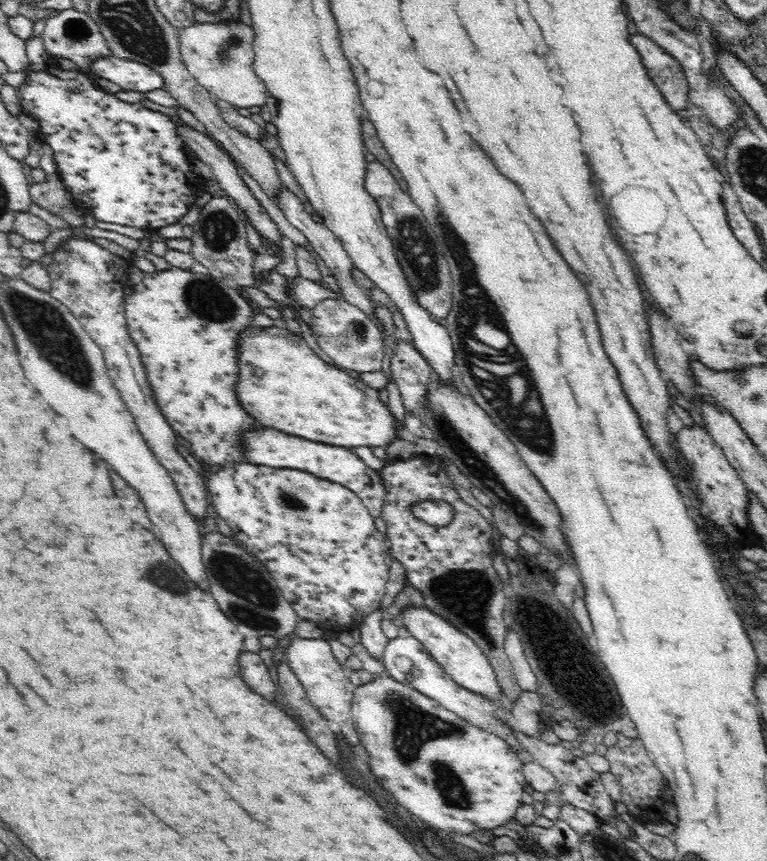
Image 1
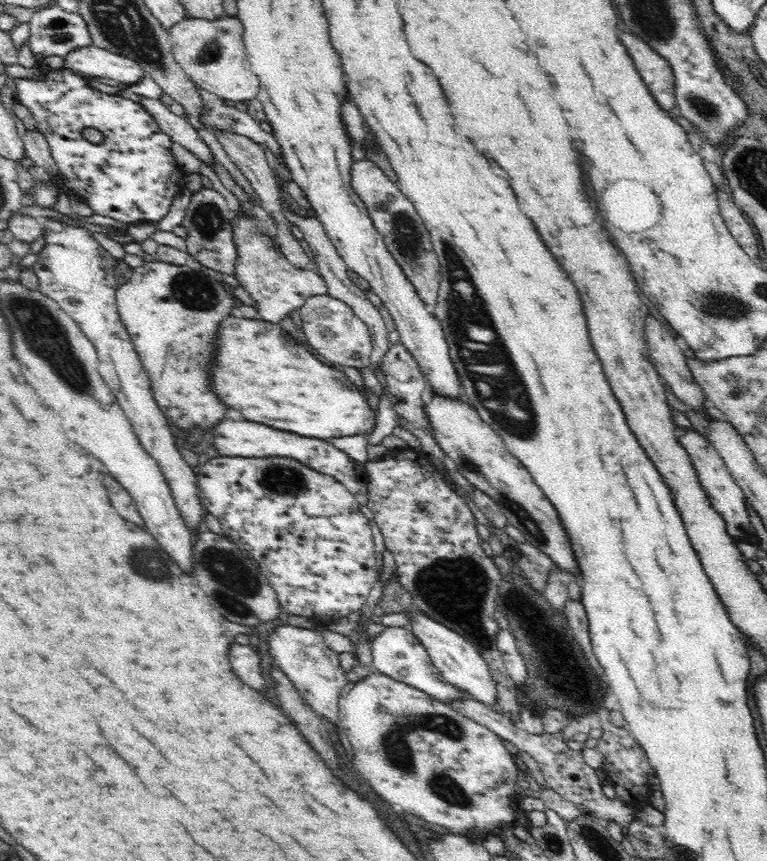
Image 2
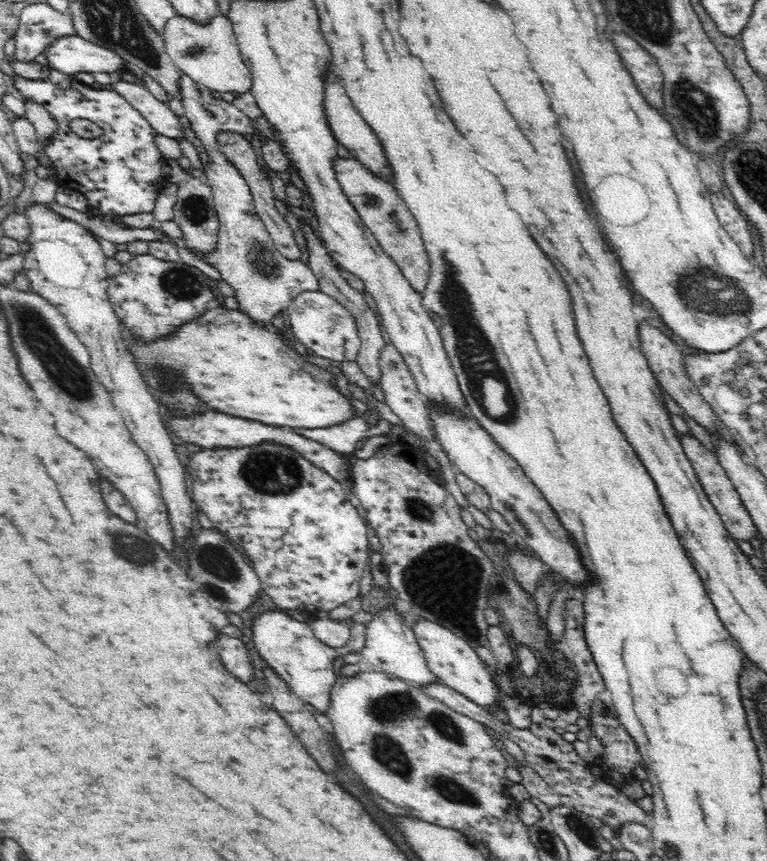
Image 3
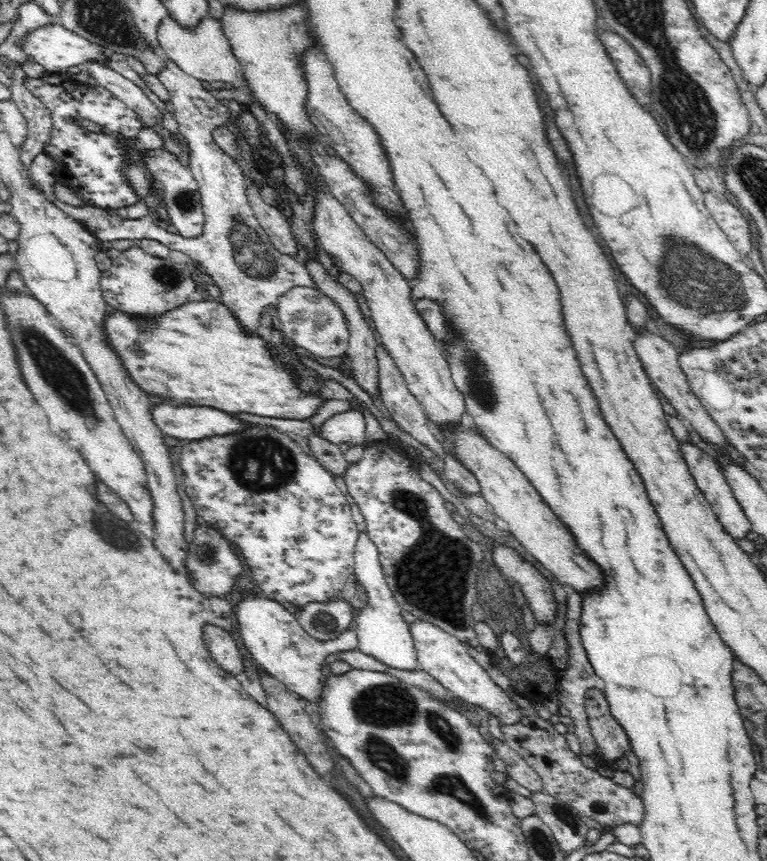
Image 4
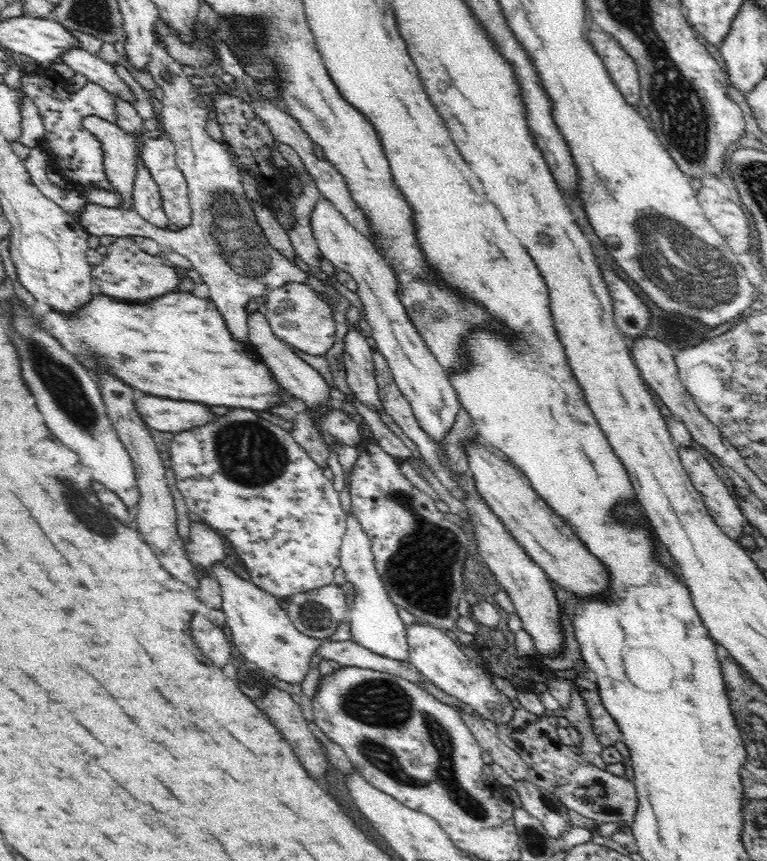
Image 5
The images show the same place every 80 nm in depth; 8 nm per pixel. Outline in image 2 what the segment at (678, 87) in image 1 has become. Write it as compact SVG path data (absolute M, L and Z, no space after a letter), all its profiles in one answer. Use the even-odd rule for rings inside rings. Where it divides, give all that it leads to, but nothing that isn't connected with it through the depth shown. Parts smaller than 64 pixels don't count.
M622 32L620 40L628 48L640 76L648 84L656 102L664 110L675 107L675 77L671 65L668 65L663 57L660 57L647 42L636 35Z

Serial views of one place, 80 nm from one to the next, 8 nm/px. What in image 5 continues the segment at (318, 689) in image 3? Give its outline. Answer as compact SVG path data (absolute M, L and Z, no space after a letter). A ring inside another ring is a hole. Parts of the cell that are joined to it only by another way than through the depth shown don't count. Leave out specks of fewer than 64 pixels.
M218 565L213 574L222 588L223 612L226 615L225 629L230 631L232 643L253 669L266 671L275 679L301 686L312 670L312 660L322 645L352 641L348 620L344 621L328 639L306 636L291 624L288 613L280 607L273 595L261 590L252 581L242 579L224 565Z

